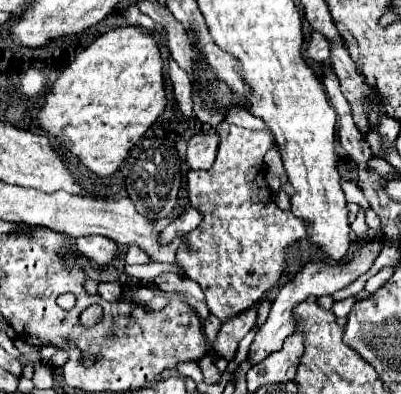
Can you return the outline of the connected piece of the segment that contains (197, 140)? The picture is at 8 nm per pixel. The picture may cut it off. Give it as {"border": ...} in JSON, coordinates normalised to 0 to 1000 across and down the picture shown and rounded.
{"border":[[[489,340],[469,355],[469,416],[479,431],[514,431],[539,406],[544,381],[544,340]]]}

